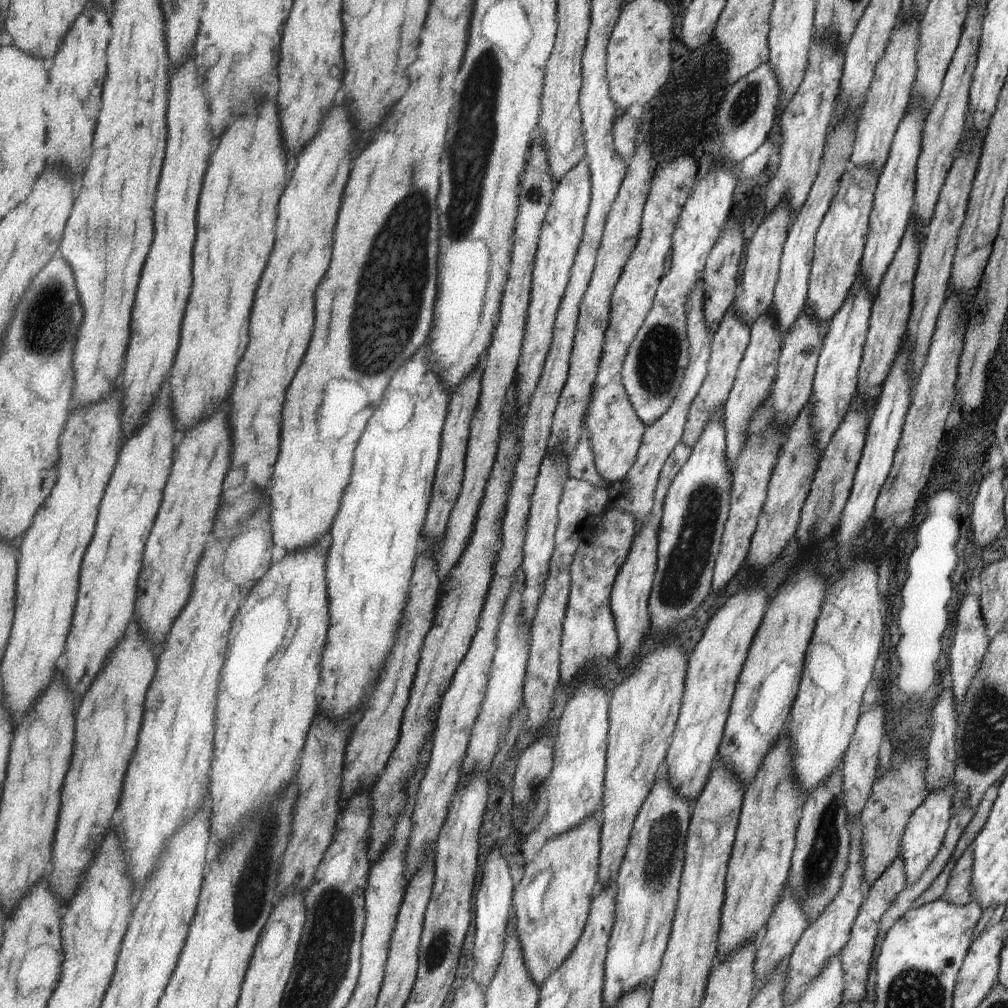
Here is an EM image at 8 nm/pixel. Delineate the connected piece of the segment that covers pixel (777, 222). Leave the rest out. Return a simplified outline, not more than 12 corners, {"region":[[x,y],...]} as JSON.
{"region":[[786,203],[745,251],[732,309],[750,329],[770,308],[790,226]]}

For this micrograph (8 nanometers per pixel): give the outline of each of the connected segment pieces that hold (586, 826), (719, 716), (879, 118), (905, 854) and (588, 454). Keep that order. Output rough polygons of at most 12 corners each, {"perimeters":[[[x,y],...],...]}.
{"perimeters":[[[601,813],[547,840],[514,886],[540,990],[583,937]],[[765,587],[712,616],[688,662],[668,781],[694,802],[711,775]],[[918,22],[897,24],[863,95],[851,167],[879,173],[915,78]],[[952,785],[913,809],[900,840],[907,887],[941,846]],[[587,432],[568,466],[570,477],[603,487]]]}

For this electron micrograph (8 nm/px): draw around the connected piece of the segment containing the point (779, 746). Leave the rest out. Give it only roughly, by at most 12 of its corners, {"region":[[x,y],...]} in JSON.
{"region":[[781,730],[742,792],[715,960],[782,895],[803,792]]}

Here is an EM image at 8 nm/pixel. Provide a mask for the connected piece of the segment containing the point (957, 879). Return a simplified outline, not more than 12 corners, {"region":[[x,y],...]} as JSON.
{"region":[[972,845],[956,860],[940,896],[966,905],[971,894]]}

